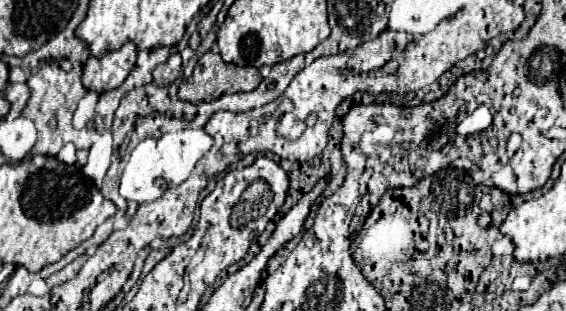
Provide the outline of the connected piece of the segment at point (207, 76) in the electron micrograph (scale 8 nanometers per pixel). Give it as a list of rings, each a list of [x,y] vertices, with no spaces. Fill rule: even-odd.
[[[208,51],[198,59],[192,77],[184,79],[178,97],[182,101],[214,101],[224,93],[254,91],[262,81],[256,67],[236,67],[224,63],[216,51]]]

